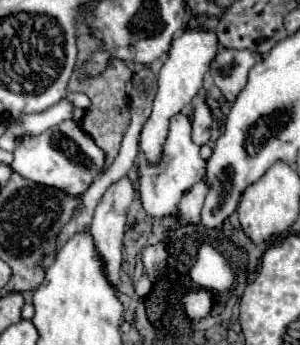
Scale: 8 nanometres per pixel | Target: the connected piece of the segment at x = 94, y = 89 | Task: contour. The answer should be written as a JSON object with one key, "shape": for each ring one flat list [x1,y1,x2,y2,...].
{"shape":[[112,60,112,64,108,66,108,70,98,76,98,80,86,80,86,82,78,82,76,78,70,80,68,90,76,90,76,92,84,92,90,98,90,108,86,108,86,114,80,122,82,132,86,132,90,138,94,138,96,146,100,146,106,154,106,164,104,168,112,166,114,158,118,156,120,150,120,142,122,136,126,132,126,128,130,126,130,110,128,110,128,96,126,96,126,80,132,78,130,68,122,62,122,60]]}

